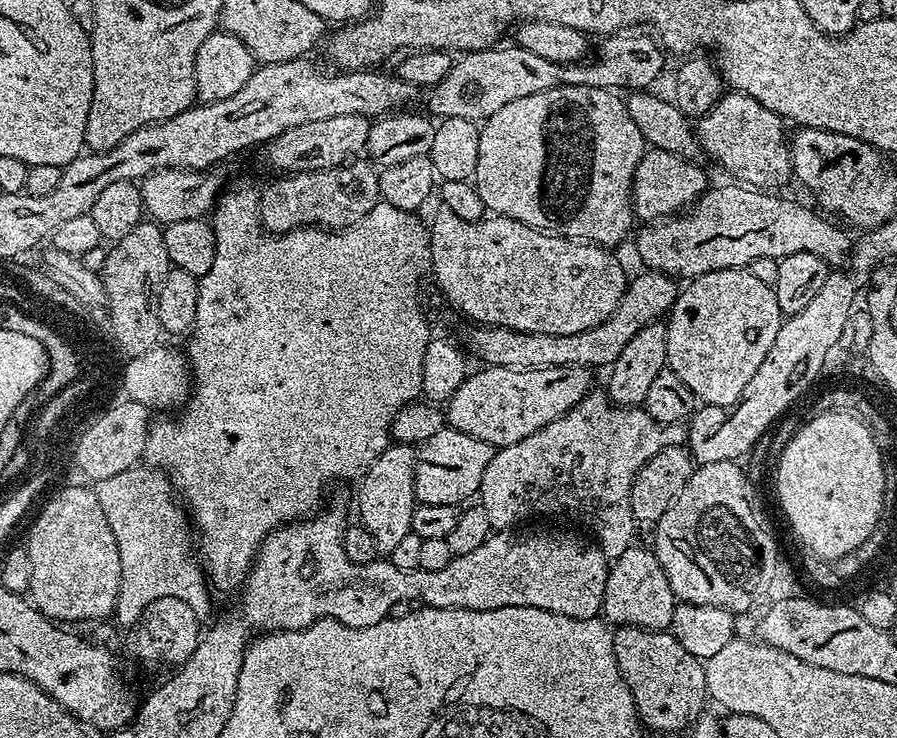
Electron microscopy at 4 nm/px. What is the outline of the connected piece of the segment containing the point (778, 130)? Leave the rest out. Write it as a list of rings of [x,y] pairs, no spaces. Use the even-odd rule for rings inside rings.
[[[725,91],[711,105],[708,116],[700,120],[700,132],[711,154],[721,160],[723,167],[728,170],[743,170],[748,174],[760,174],[756,172],[780,172],[787,169],[790,164],[790,148],[786,143],[786,128],[780,121],[780,116],[772,108],[767,108],[756,96],[748,92]]]

